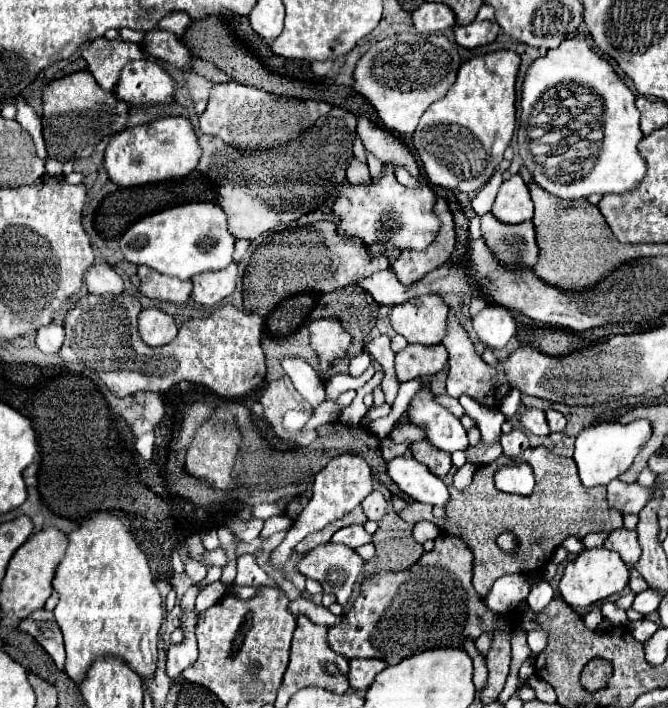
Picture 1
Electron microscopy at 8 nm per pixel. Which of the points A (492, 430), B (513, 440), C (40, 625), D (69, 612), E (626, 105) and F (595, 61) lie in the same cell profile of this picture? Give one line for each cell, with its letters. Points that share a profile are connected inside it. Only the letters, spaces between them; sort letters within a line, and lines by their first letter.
A
B
C
D
E F

